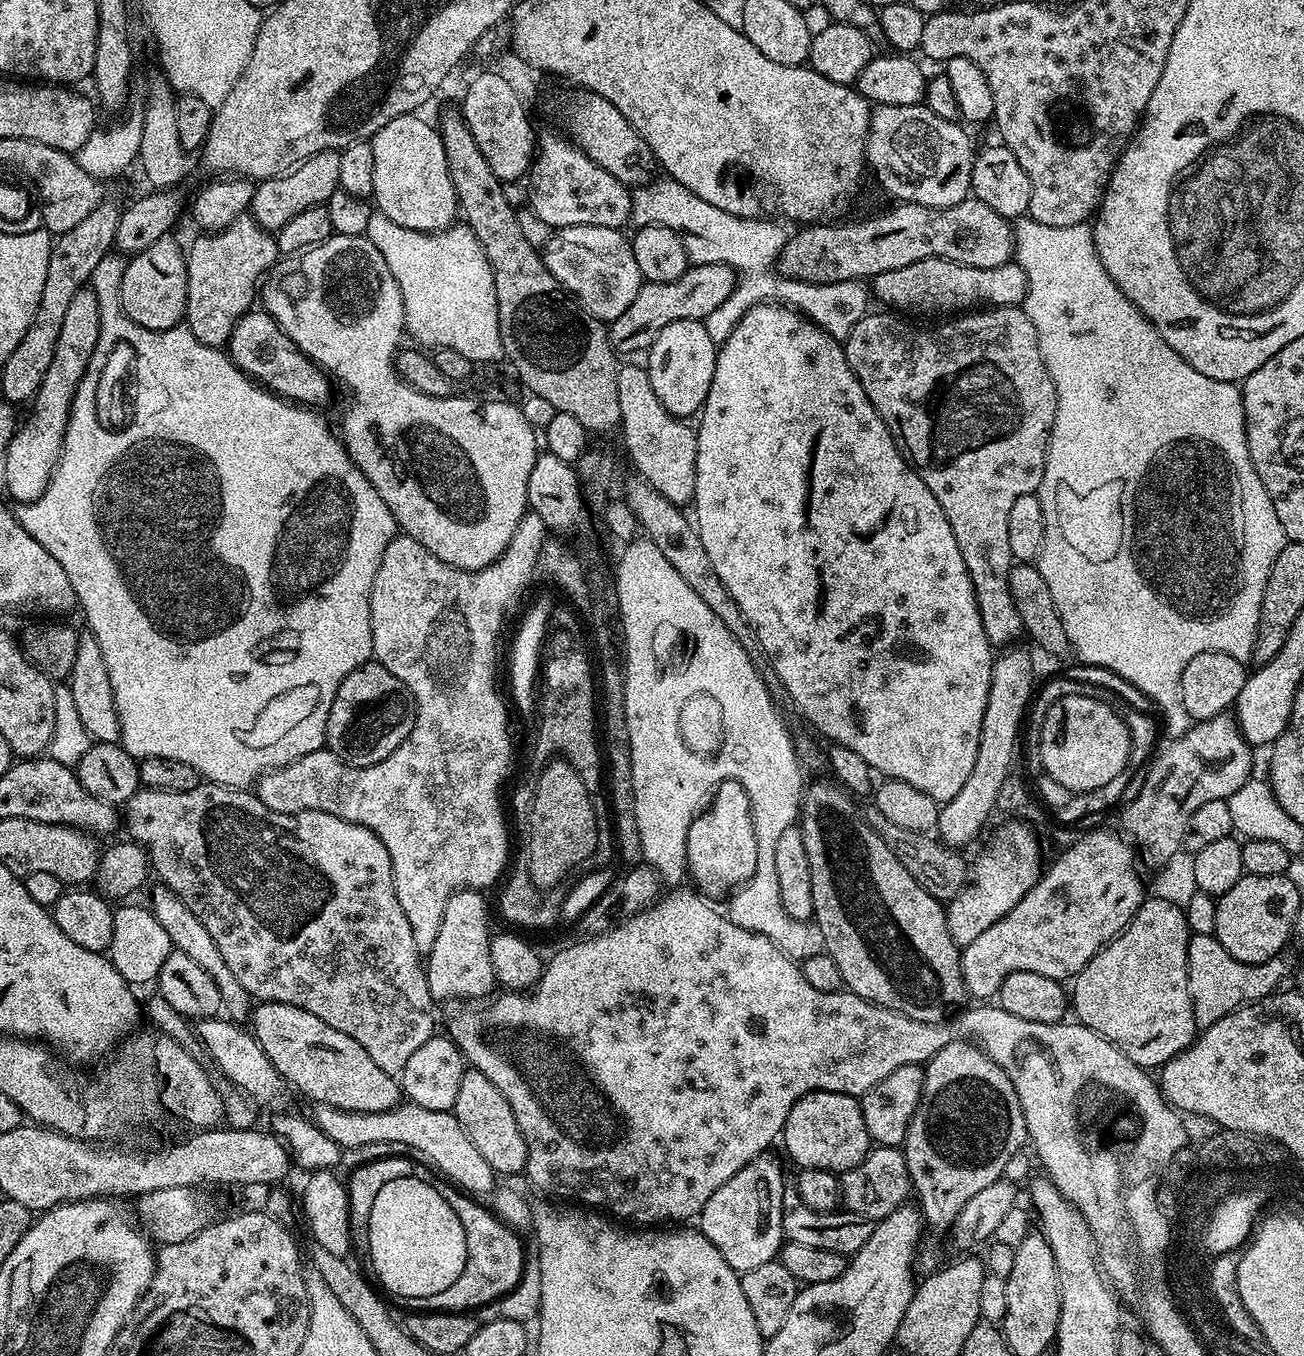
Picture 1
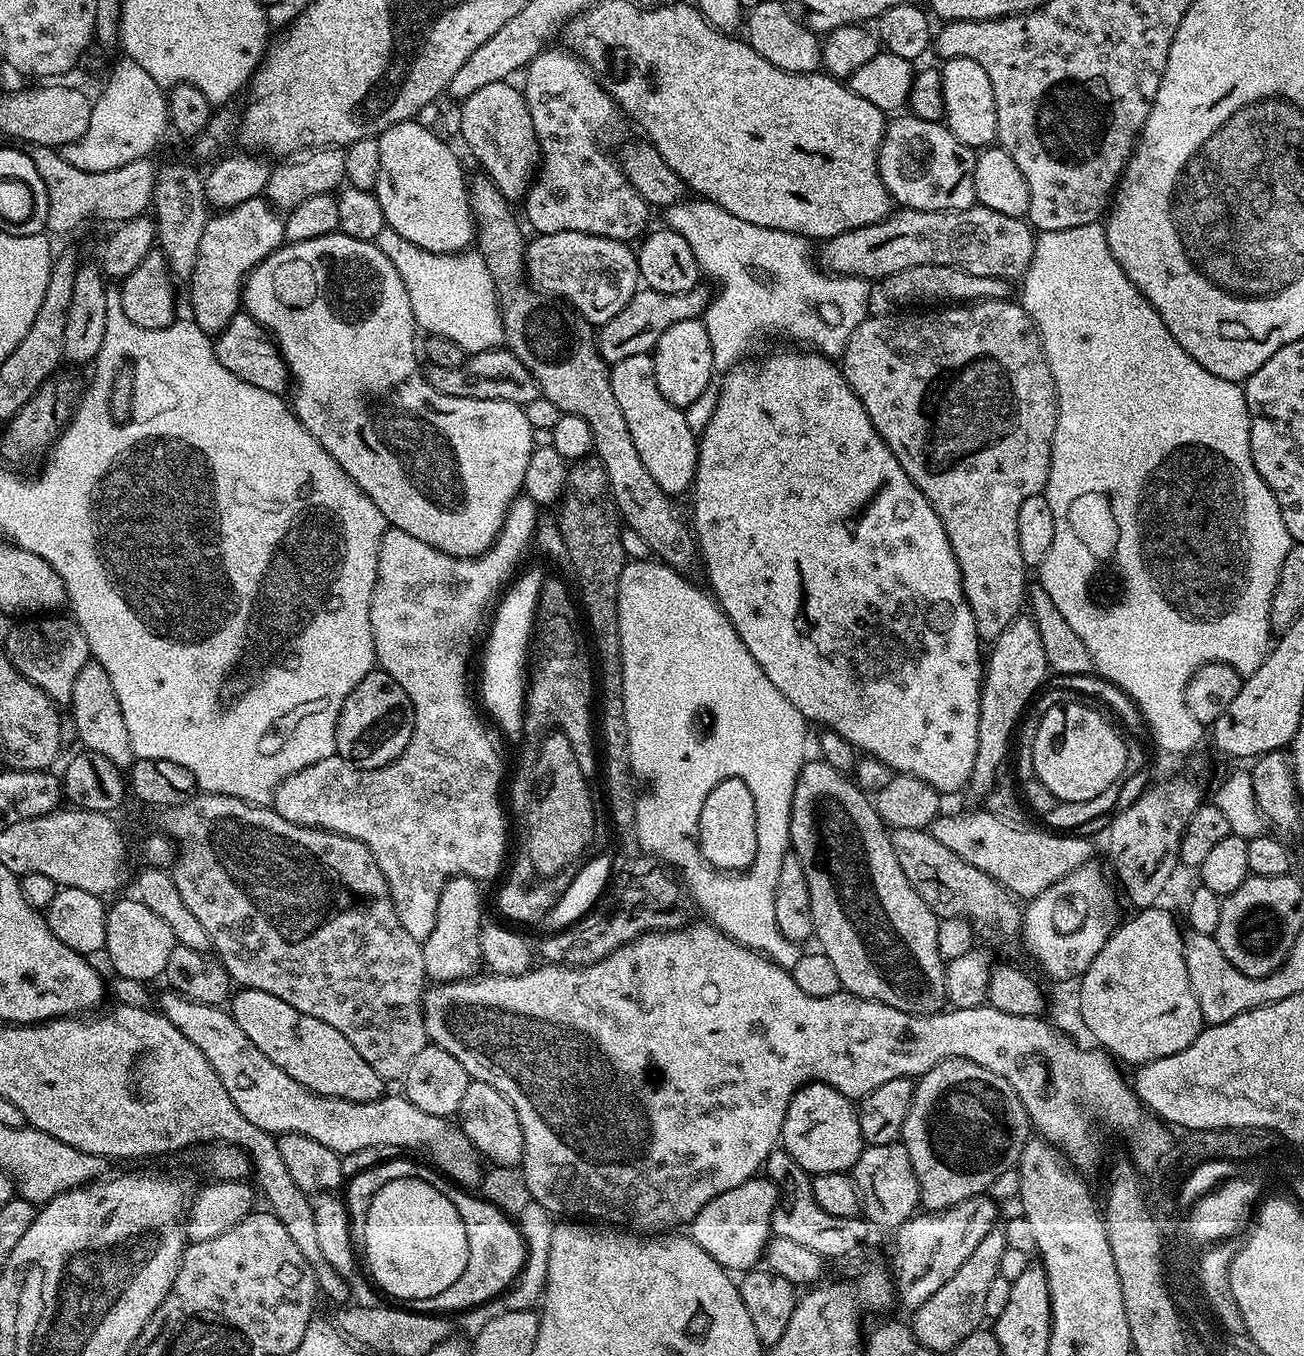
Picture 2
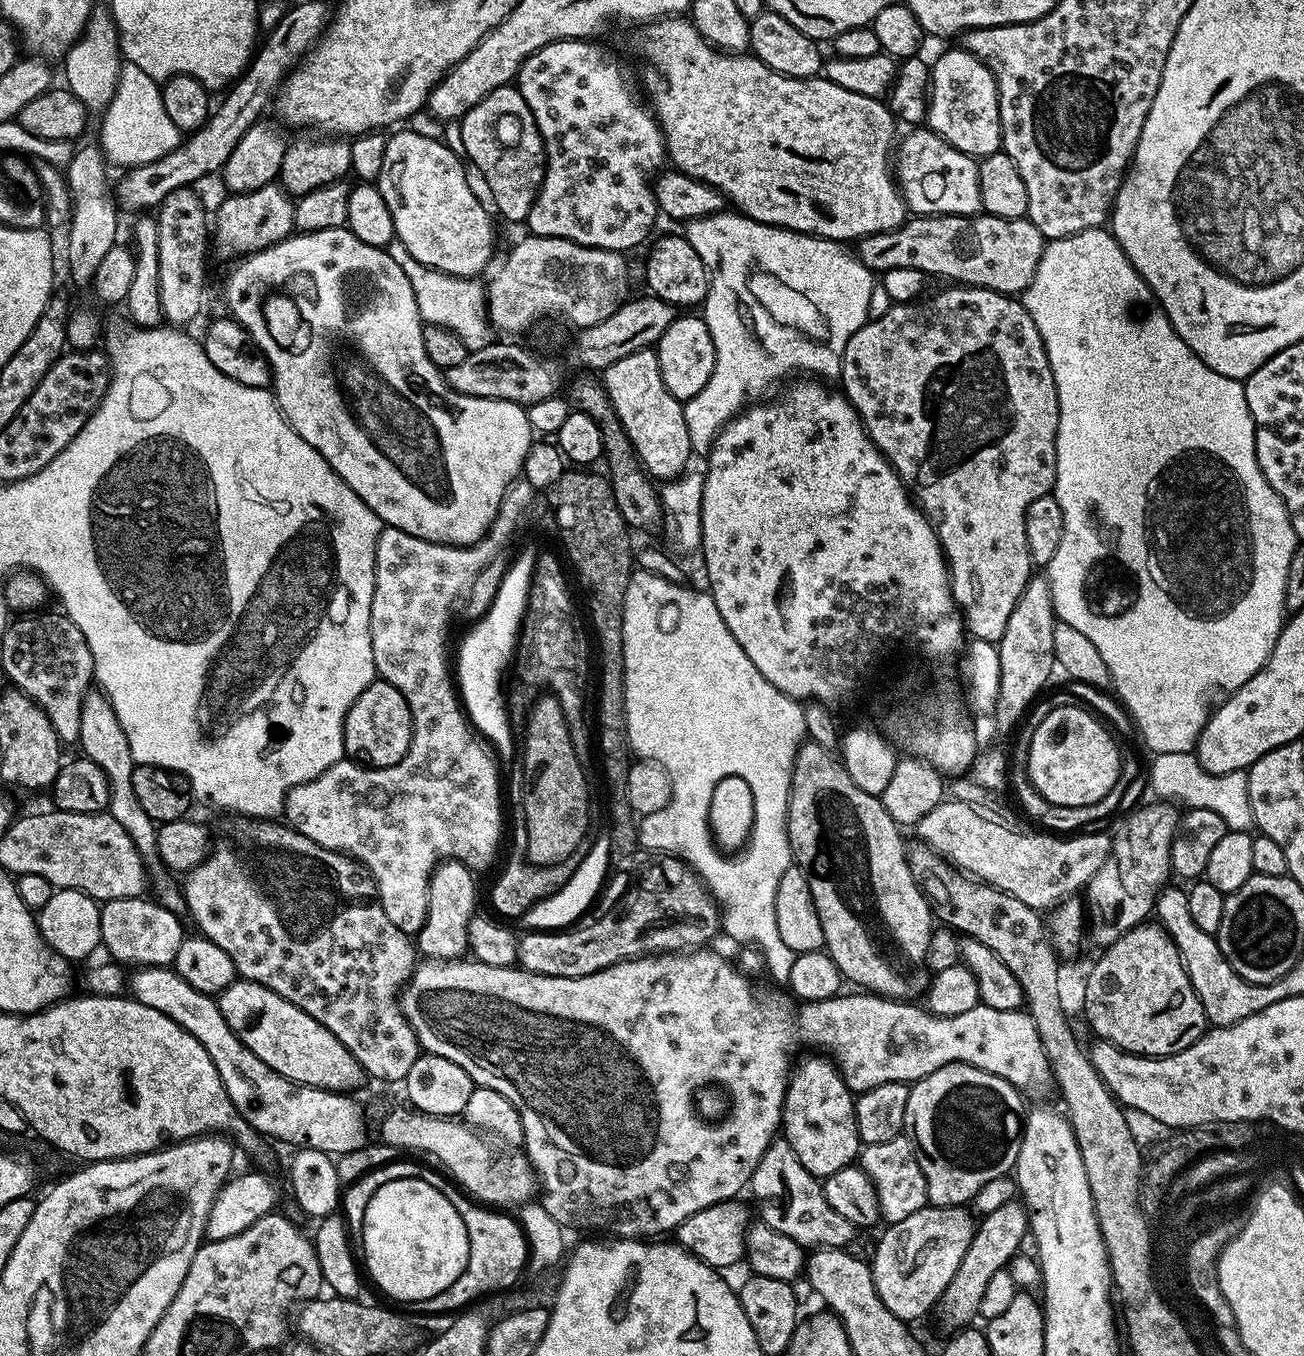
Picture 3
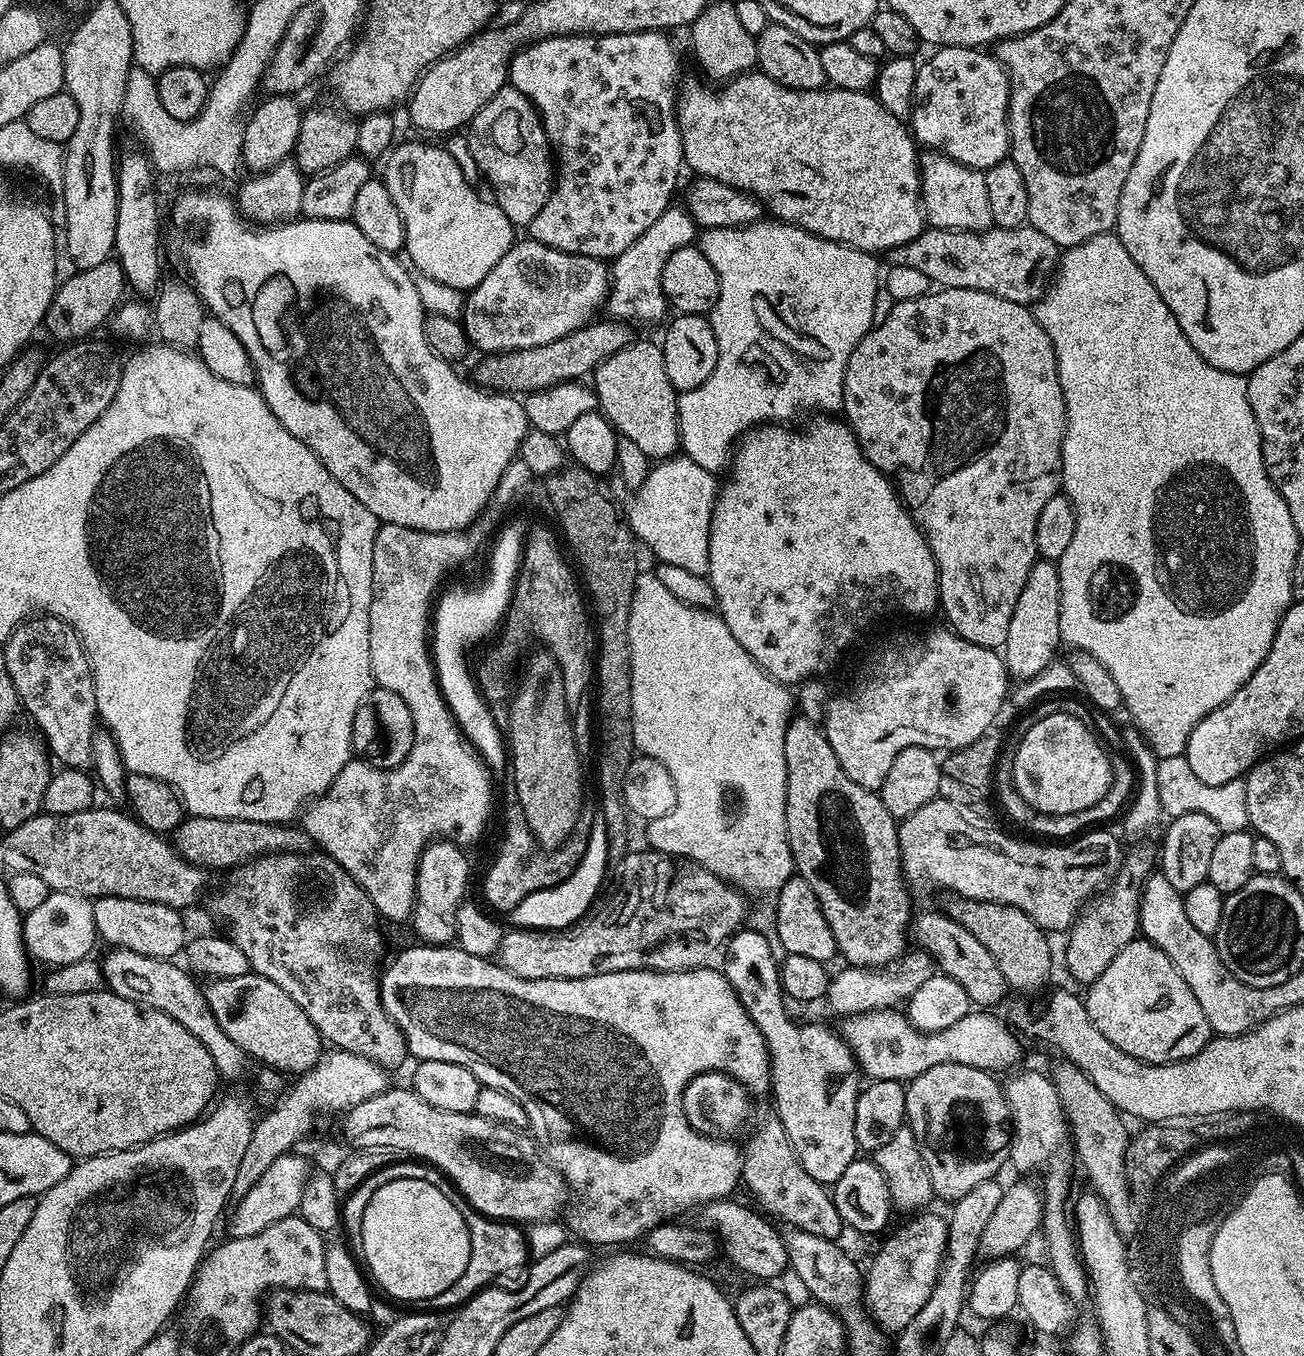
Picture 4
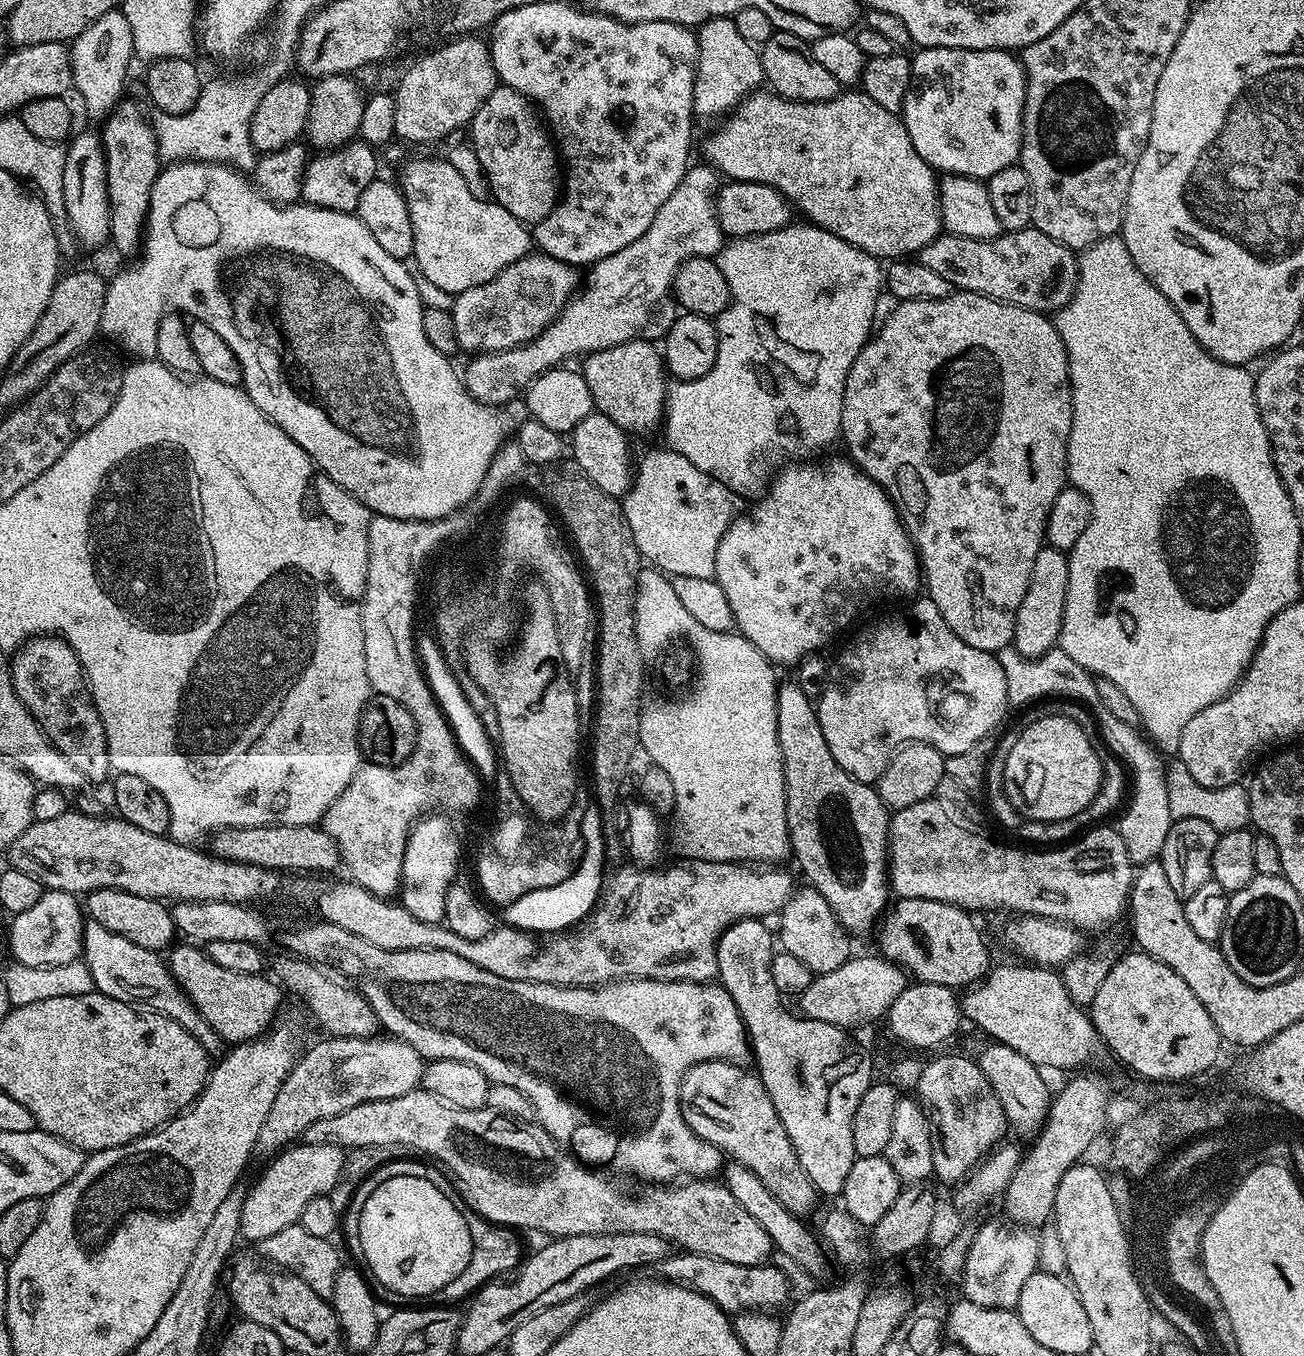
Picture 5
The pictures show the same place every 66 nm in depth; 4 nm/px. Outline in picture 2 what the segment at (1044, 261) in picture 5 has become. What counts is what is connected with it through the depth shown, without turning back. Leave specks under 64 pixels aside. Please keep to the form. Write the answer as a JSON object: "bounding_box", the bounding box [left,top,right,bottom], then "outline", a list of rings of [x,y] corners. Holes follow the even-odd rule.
{"bounding_box":[818,203,1037,282],"outline":[[[978,203],[966,210],[949,212],[901,207],[882,222],[874,222],[858,230],[846,230],[844,234],[823,241],[819,245],[820,252],[818,248],[818,263],[826,272],[837,276],[861,276],[863,280],[869,282],[875,280],[883,282],[889,276],[902,270],[910,270],[914,266],[950,266],[966,274],[1011,282],[1015,276],[1017,279],[1027,272],[1036,249],[1036,237],[1037,233],[1027,219],[1010,214],[998,214],[998,210],[990,210]]]}

